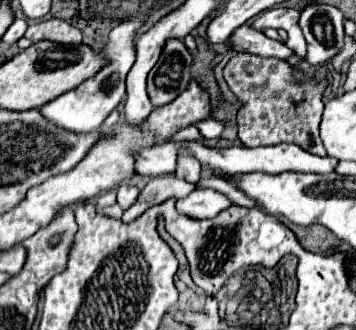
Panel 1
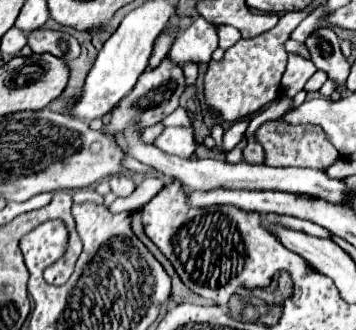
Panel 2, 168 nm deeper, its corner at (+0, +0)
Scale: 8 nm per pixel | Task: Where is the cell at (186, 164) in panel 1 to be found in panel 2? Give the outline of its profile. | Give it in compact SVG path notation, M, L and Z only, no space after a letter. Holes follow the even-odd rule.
M164 127L164 131L156 137L154 145L168 155L190 159L196 149L194 131L190 127Z

